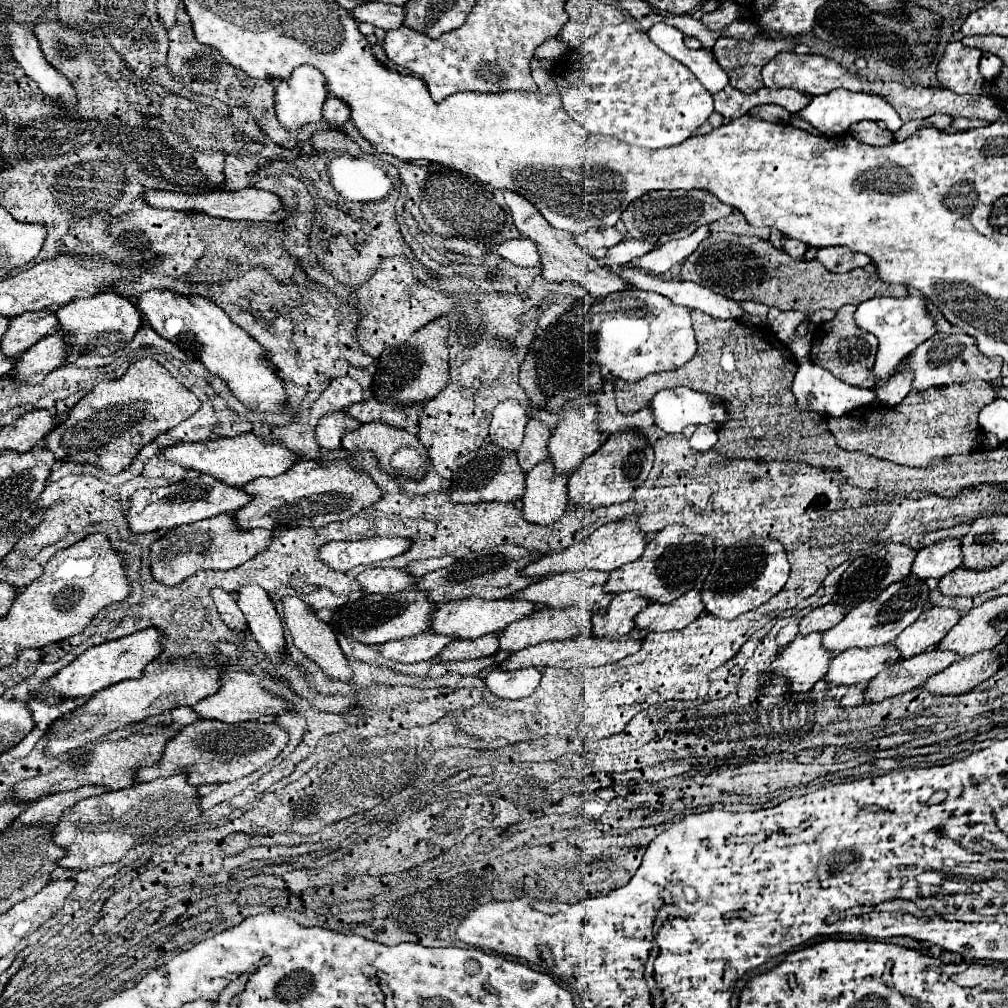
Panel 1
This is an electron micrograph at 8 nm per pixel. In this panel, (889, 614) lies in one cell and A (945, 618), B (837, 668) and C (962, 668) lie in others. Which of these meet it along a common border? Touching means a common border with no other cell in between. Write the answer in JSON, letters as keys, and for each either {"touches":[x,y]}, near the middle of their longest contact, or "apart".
{"A":{"touches":[913,623]},"B":{"touches":[864,647]},"C":"apart"}

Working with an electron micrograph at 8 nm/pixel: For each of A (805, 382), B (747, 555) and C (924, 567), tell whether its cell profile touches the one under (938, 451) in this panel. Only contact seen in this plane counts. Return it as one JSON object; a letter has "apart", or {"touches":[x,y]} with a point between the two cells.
{"A":{"touches":[849,411]},"B":"apart","C":"apart"}

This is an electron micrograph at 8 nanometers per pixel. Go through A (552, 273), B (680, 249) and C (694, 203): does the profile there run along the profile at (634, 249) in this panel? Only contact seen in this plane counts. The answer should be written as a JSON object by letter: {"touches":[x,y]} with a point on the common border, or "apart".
{"A":{"touches":[603,264]},"B":{"touches":[641,255]},"C":{"touches":[642,240]}}

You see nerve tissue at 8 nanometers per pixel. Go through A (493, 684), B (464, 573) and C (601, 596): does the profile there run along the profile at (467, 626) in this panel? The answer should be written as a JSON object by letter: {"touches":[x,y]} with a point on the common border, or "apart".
{"A":"apart","B":{"touches":[475,596]},"C":{"touches":[526,599]}}

